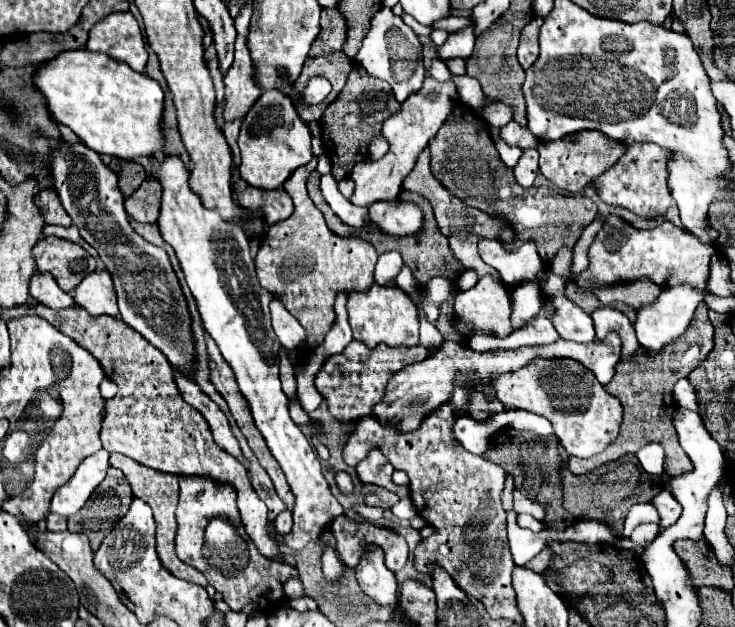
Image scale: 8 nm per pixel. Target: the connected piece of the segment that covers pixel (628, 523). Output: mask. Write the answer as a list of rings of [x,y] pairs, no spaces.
[[[636,503],[628,509],[628,515],[626,515],[626,521],[624,521],[624,531],[622,535],[624,537],[630,537],[632,531],[642,525],[642,523],[660,523],[660,517],[654,509],[652,503]]]

